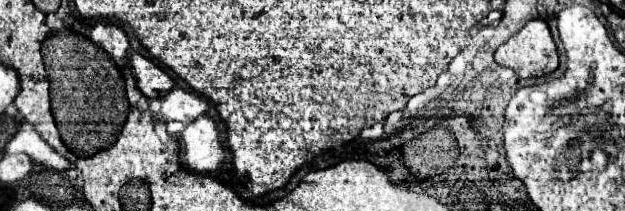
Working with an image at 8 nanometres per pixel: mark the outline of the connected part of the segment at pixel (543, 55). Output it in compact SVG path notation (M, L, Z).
M537 18L537 20L529 20L517 34L513 34L497 52L495 52L495 60L501 66L513 68L517 72L519 78L539 78L545 74L553 74L559 68L559 54L557 54L557 46L553 42L553 36L549 32L549 26L545 20Z

